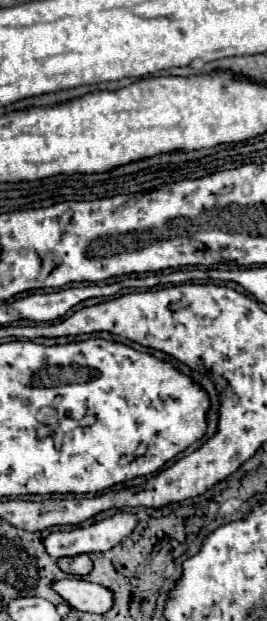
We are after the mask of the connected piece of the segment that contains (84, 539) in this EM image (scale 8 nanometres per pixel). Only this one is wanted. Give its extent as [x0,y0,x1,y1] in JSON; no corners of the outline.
[44,513,138,559]

